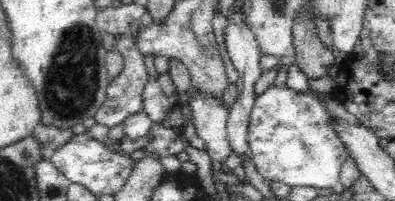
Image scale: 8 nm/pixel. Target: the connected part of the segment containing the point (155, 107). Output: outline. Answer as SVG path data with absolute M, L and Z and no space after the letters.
M152 54L144 57L144 65L148 72L149 82L144 88L143 109L153 122L164 123L175 105L175 100L162 92L162 87L158 85L158 75L160 74L154 68L154 56Z

